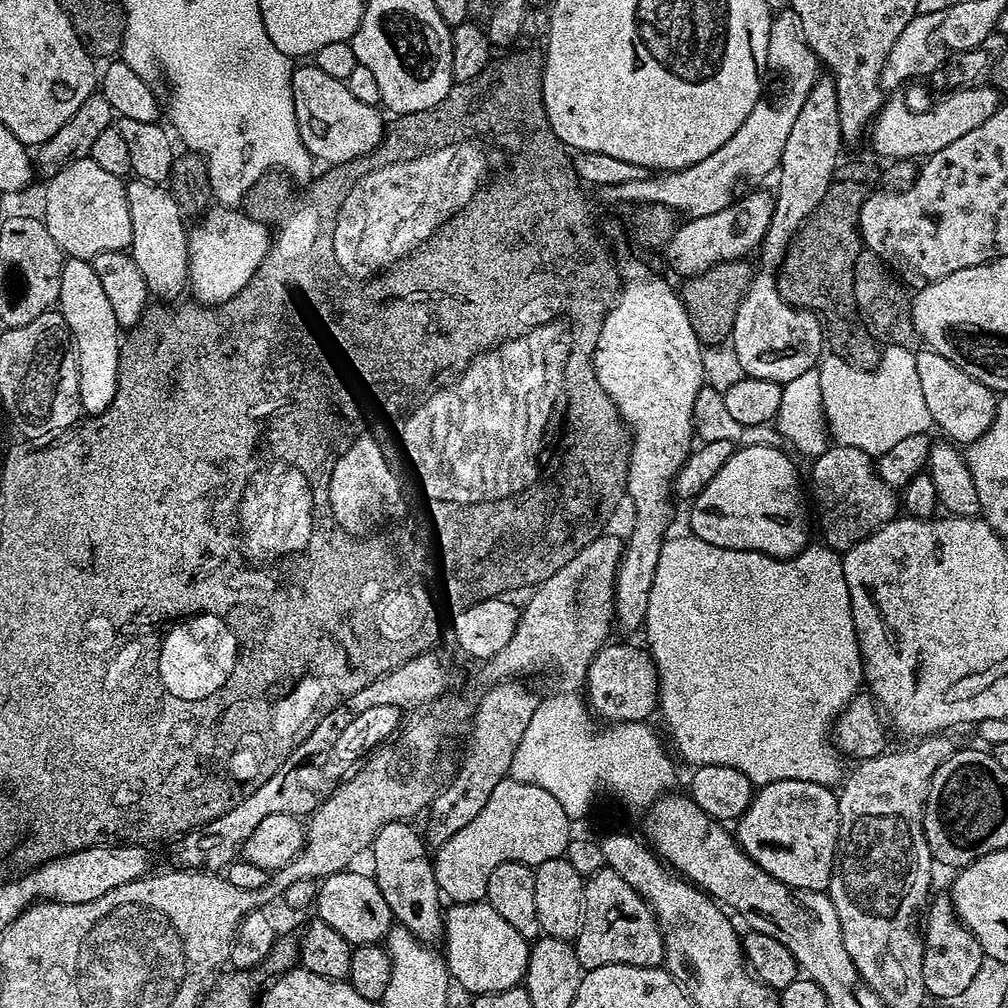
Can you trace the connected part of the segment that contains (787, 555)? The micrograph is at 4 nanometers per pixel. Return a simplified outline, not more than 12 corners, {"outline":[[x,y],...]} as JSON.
{"outline":[[783,447],[735,454],[691,501],[691,535],[788,560],[809,547]]}

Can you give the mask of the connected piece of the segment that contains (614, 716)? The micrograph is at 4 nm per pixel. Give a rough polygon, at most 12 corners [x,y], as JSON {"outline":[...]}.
{"outline":[[609,642],[586,703],[612,724],[647,721],[660,684],[643,647]]}

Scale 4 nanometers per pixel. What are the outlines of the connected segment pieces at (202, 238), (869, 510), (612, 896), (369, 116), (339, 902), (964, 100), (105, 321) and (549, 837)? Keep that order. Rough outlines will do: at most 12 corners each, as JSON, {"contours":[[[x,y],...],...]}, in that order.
{"contours":[[[213,207],[188,233],[188,283],[205,306],[254,278],[270,228]],[[833,443],[812,464],[823,543],[843,554],[897,519],[873,457]],[[610,867],[584,881],[581,969],[664,964],[660,924]],[[315,63],[292,70],[306,150],[328,166],[371,154],[386,123]],[[367,871],[319,881],[315,915],[350,945],[380,944],[392,911]],[[991,86],[963,88],[915,112],[889,95],[873,150],[927,158],[998,111]],[[65,259],[80,407],[114,402],[122,329],[87,260]],[[506,778],[435,849],[453,904],[486,897],[502,862],[561,859],[573,821],[542,786]]]}

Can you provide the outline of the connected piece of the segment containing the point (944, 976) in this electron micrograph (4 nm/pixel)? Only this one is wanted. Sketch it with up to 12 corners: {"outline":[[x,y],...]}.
{"outline":[[947,895],[922,920],[922,982],[955,1001],[985,956]]}

